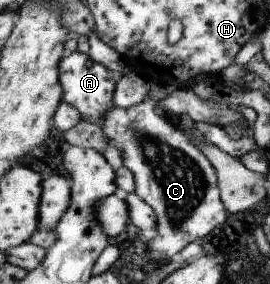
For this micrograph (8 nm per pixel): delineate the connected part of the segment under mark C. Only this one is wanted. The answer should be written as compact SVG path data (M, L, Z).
M148 98L128 109L114 105L106 113L105 125L102 125L102 129L105 129L104 133L108 137L109 145L118 147L122 152L124 166L134 172L135 192L156 211L158 227L149 242L149 249L156 259L174 257L192 241L200 243L208 233L226 223L228 213L226 213L225 202L222 201L217 169L209 157L206 157L206 154L186 137L181 127L175 126L165 114L157 111L157 101Z

